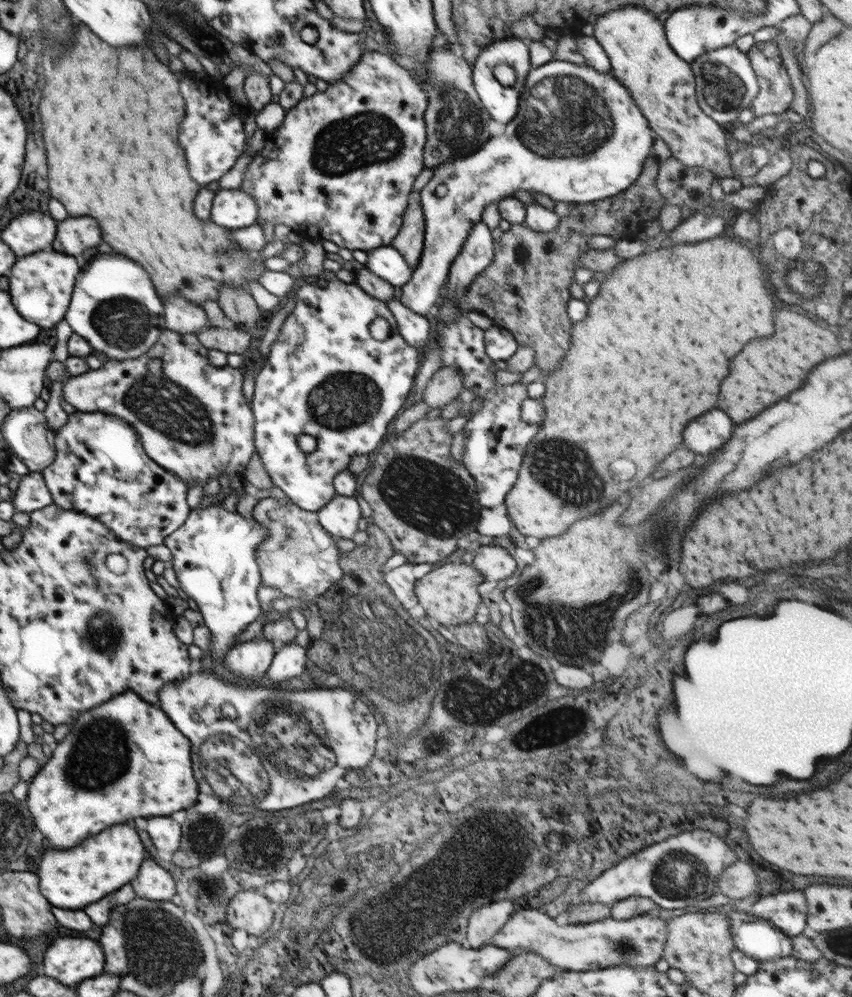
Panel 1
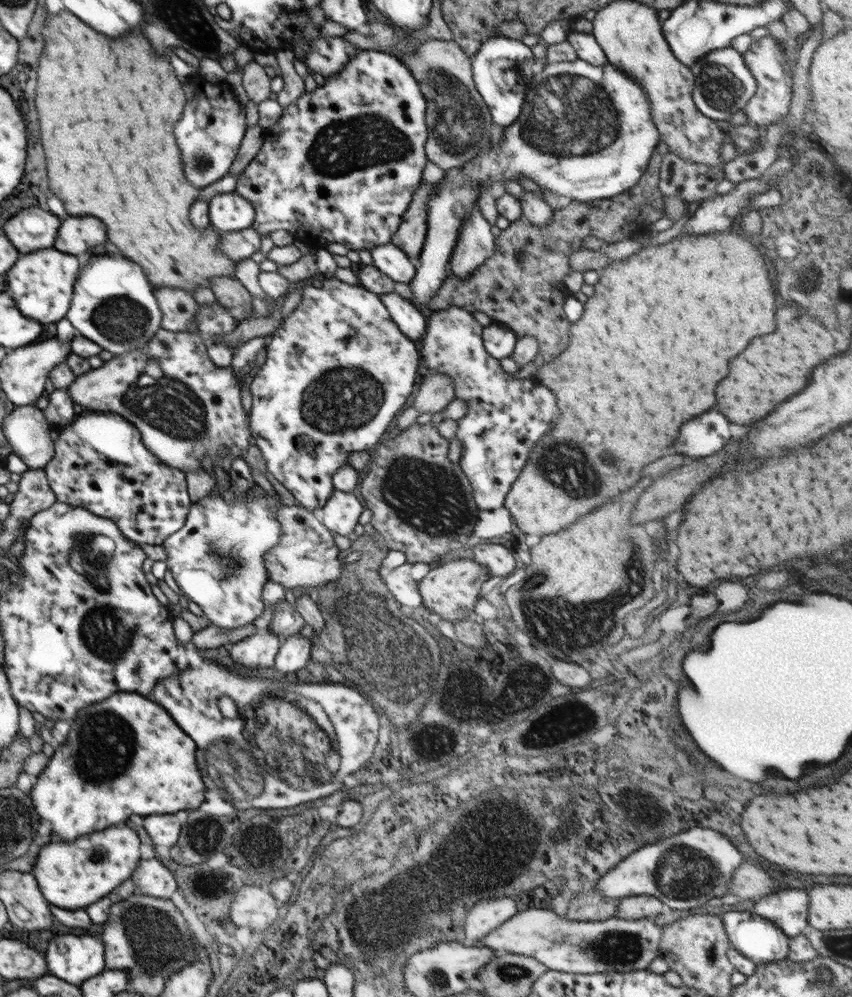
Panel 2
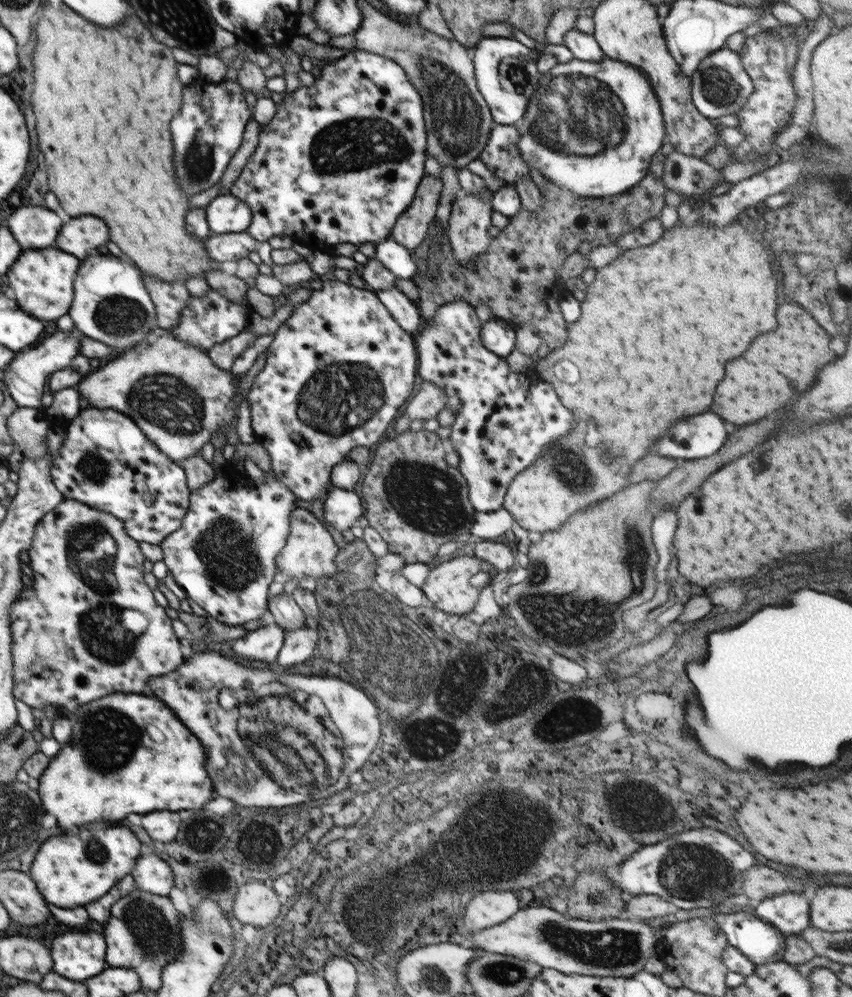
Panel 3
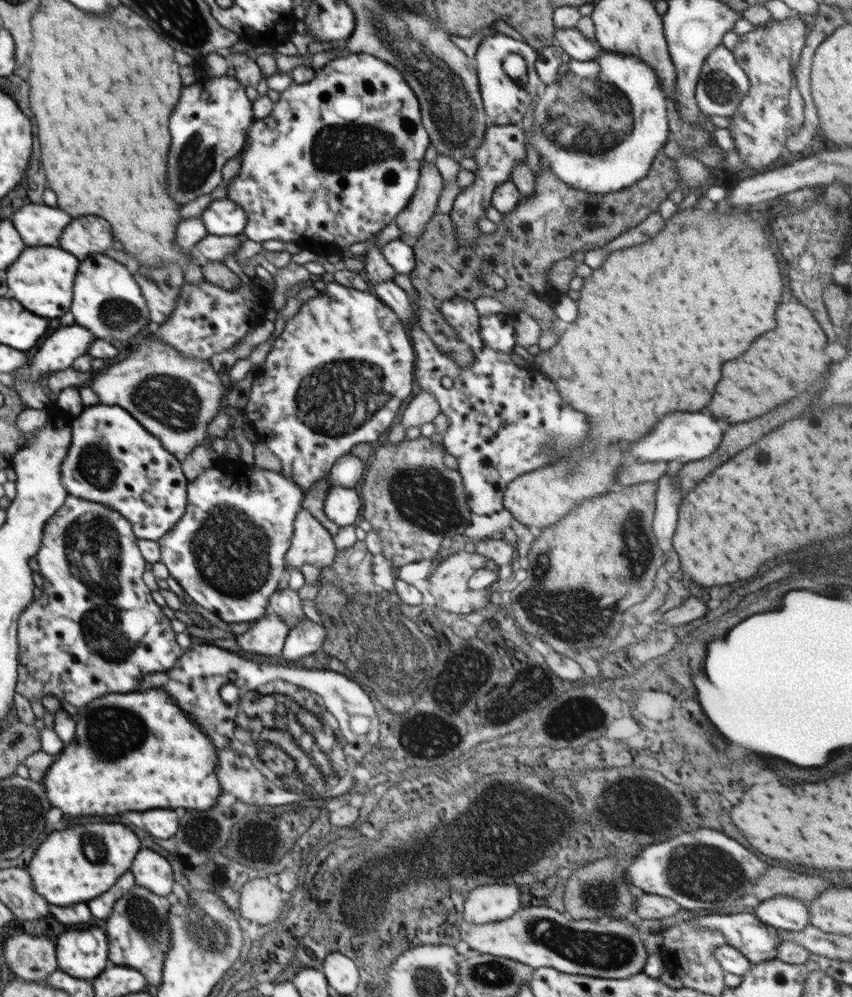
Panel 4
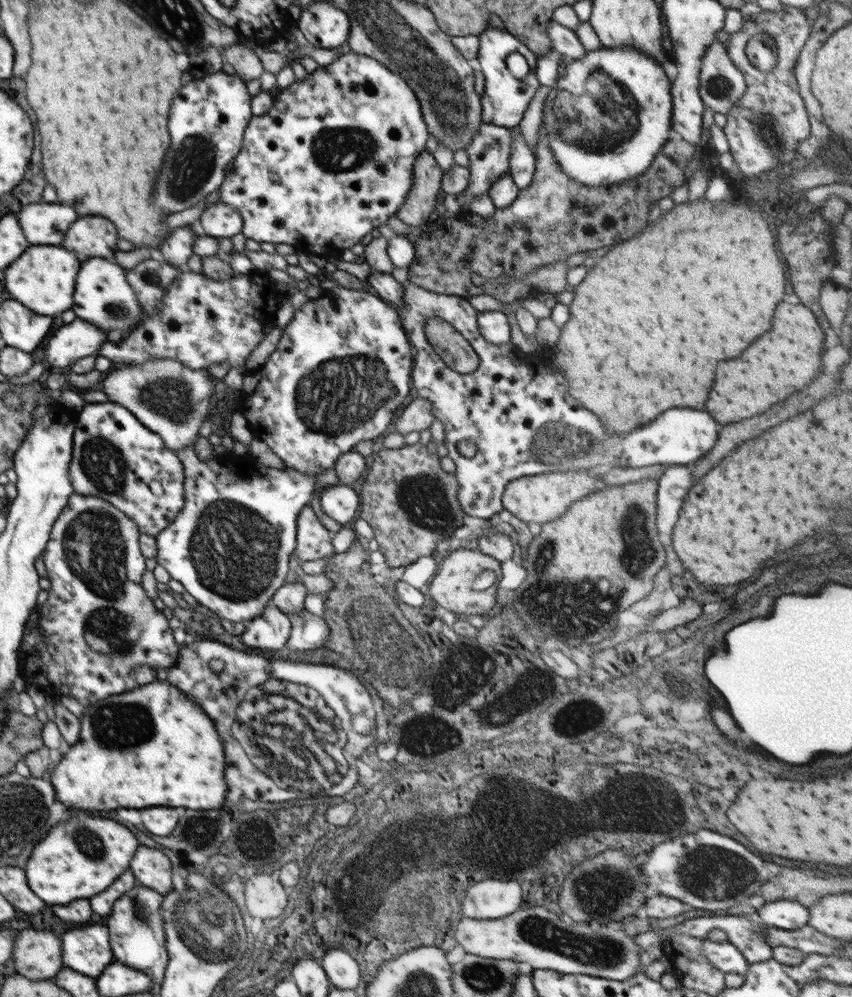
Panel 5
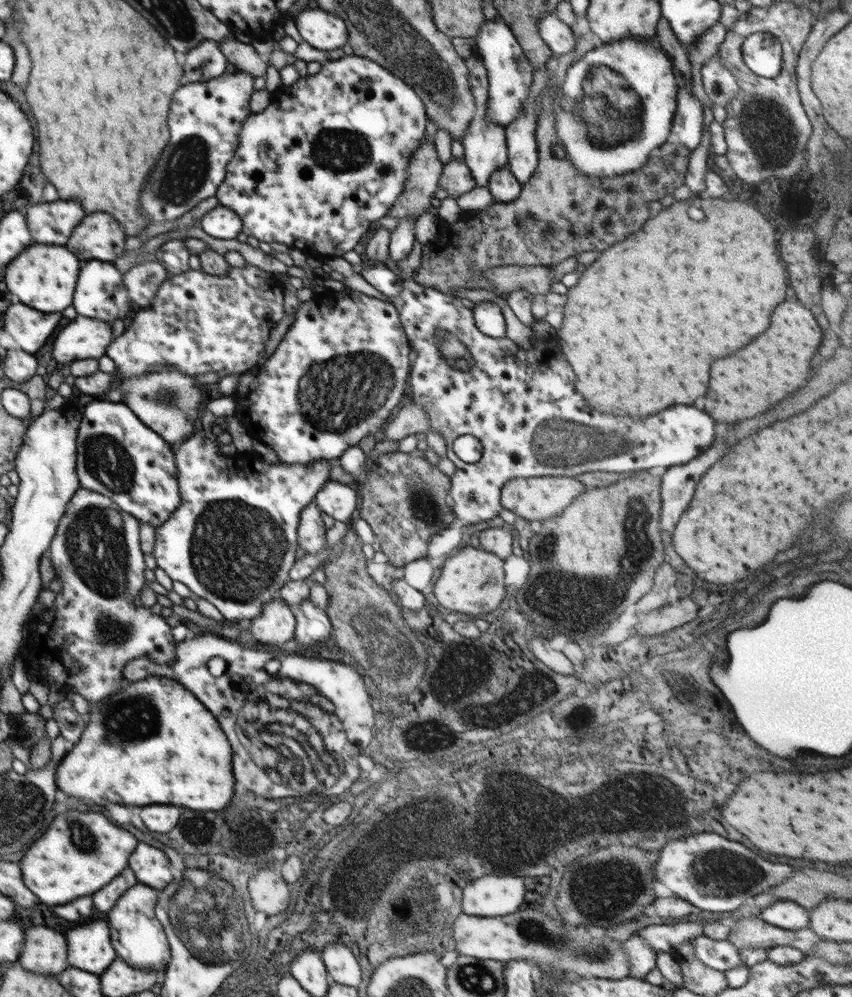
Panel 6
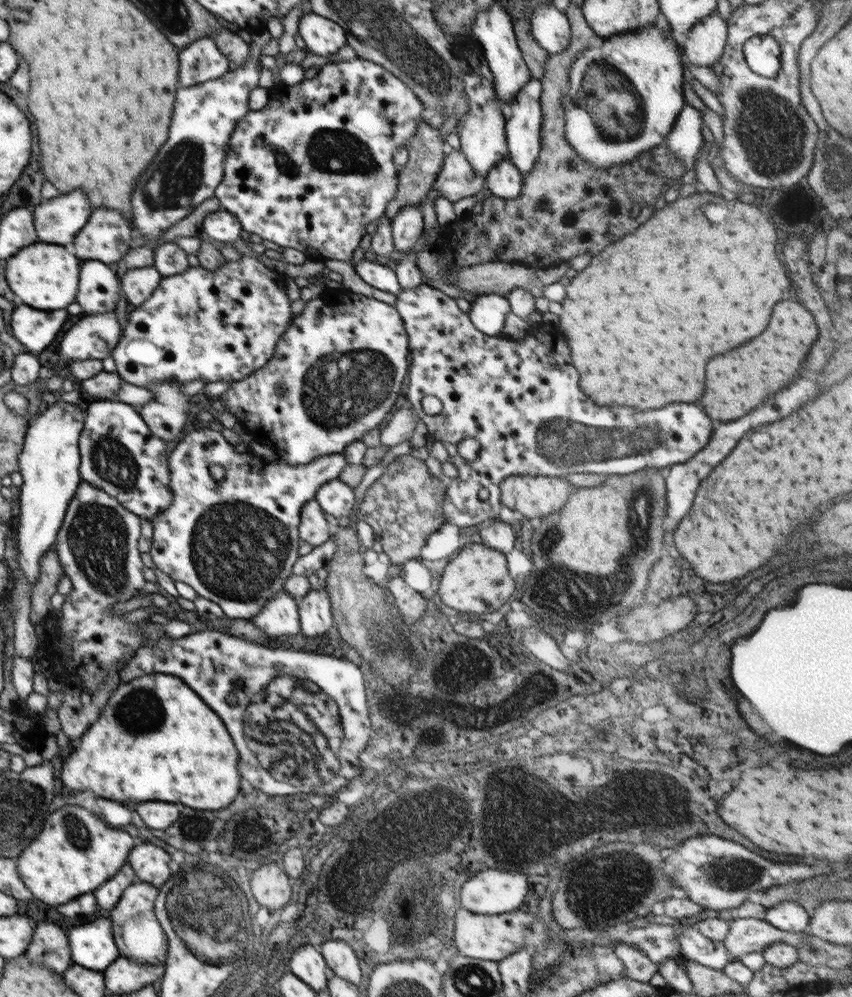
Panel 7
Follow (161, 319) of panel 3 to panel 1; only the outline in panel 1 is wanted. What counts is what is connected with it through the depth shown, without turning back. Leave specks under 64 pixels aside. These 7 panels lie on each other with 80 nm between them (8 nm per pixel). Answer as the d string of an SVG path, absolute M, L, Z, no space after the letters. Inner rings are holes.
M171 294L163 300L166 329L180 334L197 333L208 326L202 306Z

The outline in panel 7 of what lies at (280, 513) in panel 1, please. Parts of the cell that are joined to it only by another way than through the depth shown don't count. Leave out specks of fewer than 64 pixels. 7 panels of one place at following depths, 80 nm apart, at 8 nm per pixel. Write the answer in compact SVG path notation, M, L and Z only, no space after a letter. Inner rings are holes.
M315 499L308 500L301 510L301 521L299 524L299 538L303 543L308 543L312 548L325 544L332 538L333 529L324 519Z

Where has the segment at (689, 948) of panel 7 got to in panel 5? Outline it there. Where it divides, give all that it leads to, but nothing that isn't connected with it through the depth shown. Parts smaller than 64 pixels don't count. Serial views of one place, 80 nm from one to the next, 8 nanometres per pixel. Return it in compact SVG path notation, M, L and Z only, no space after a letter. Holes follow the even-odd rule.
M704 939L702 943L704 957L721 972L745 976L749 963L730 941L716 942Z

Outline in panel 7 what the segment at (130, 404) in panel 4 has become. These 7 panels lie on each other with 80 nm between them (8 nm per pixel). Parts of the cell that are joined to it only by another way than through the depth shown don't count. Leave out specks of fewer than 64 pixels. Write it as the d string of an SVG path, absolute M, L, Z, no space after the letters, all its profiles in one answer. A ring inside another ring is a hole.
M165 380L149 384L146 389L155 392L155 401L136 408L153 435L172 444L184 436L188 417L195 412L190 404L194 404L196 398L180 393L182 385Z

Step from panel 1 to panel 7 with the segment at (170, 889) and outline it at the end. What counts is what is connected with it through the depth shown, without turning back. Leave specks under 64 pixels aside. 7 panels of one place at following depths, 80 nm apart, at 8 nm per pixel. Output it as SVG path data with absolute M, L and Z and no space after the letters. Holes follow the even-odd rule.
M138 844L130 850L128 862L132 864L137 878L160 888L173 874L170 854L154 844Z

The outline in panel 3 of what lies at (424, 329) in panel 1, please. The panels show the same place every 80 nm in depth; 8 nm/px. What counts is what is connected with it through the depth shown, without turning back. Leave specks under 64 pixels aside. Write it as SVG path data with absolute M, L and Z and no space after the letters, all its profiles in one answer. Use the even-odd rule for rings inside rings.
M396 286L375 291L376 296L385 304L396 322L411 335L423 326L419 307L408 299Z

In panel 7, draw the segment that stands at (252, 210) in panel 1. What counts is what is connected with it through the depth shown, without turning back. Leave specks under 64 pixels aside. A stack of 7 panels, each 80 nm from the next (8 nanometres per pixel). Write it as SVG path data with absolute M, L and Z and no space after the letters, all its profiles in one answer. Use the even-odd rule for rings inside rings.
M221 208L205 216L201 229L216 242L234 242L241 238L240 232L243 230L241 222Z

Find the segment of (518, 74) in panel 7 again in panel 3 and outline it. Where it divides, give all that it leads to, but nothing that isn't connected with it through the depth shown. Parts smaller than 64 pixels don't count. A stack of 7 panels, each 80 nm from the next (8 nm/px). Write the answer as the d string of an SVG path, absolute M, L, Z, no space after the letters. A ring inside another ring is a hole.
M483 37L475 48L471 50L471 55L473 58L477 87L489 106L494 124L516 126L519 120L525 115L525 112L527 112L529 100L532 99L533 94L537 91L537 84L539 84L541 76L535 64L538 51L526 47L514 38ZM508 56L510 56L510 58L524 58L524 75L520 78L527 82L528 86L532 86L532 88L526 88L522 94L518 94L518 92L512 92L512 94L510 94L510 92L506 92L506 90L500 86L498 66L500 66L500 62L502 62L504 58L508 58Z

